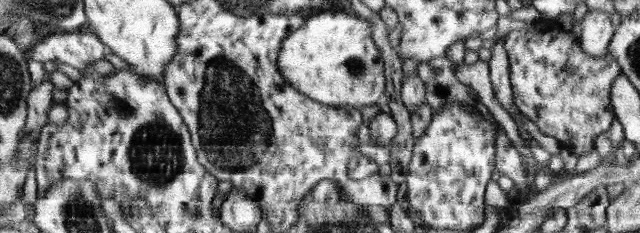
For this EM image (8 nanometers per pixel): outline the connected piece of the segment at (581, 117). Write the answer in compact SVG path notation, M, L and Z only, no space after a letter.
M535 24L533 32L526 28L513 30L505 38L505 47L511 62L511 81L515 104L524 116L527 116L547 136L554 136L563 146L573 148L579 156L589 154L594 148L598 134L605 132L613 120L611 114L610 87L621 74L618 63L609 54L595 59L583 49L582 41L573 32L559 30L555 26L549 30L539 30L543 24Z

